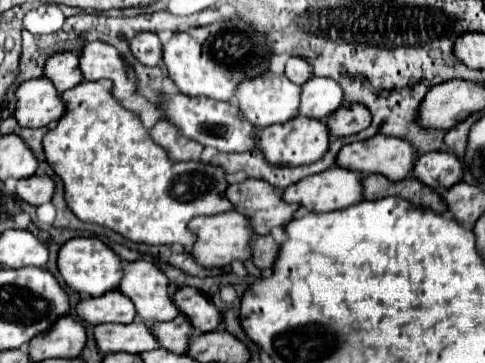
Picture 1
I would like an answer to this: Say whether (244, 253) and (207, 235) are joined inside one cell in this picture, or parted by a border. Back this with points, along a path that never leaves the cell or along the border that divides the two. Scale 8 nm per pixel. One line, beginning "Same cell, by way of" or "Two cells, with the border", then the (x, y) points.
Same cell, by way of (214, 235)

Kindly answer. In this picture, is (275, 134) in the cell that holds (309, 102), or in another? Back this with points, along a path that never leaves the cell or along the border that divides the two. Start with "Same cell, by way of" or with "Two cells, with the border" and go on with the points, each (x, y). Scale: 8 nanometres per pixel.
Two cells, with the border (299, 114), (303, 115), (304, 117), (311, 117), (317, 119), (318, 121), (326, 122)

